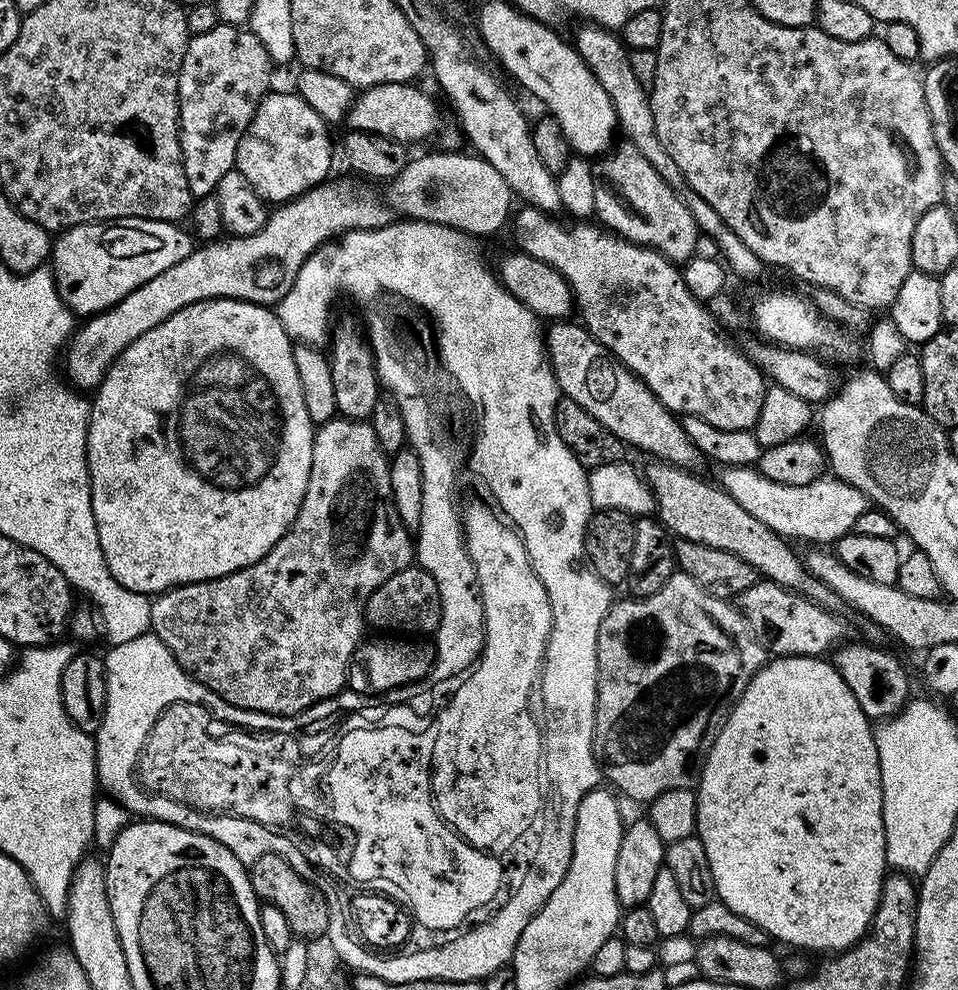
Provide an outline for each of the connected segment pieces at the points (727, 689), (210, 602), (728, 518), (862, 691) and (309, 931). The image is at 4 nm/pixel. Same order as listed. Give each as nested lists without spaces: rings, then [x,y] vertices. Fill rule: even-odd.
[[[720,600],[720,674],[714,668],[714,656],[708,660],[708,644],[704,646],[698,640],[700,636],[696,636],[690,640],[690,650],[684,652],[686,642],[674,642],[676,638],[666,636],[658,618],[660,614],[674,612],[638,612],[638,618],[626,626],[616,626],[614,622],[614,634],[602,634],[599,629],[596,639],[596,759],[621,797],[643,802],[651,802],[658,794],[666,794],[666,790],[692,788],[697,783],[704,766],[706,741],[720,732],[726,705],[739,700],[752,675],[766,663],[764,645],[753,636],[752,625],[735,603]]]
[[[333,418],[315,429],[312,437],[312,461],[310,462],[310,478],[306,486],[306,494],[302,498],[302,506],[294,518],[294,522],[286,530],[286,534],[258,562],[245,568],[231,572],[229,576],[219,576],[213,580],[203,580],[193,584],[180,584],[177,588],[169,588],[152,600],[150,622],[151,635],[156,635],[169,657],[181,668],[184,676],[192,676],[201,688],[208,688],[218,698],[230,702],[235,708],[244,708],[248,712],[265,712],[271,716],[296,716],[310,706],[319,704],[334,694],[345,691],[348,683],[348,667],[352,656],[362,643],[365,635],[364,601],[396,572],[409,567],[414,560],[414,540],[409,528],[398,518],[398,510],[392,501],[390,486],[390,470],[388,469],[389,453],[384,453],[376,432],[371,423],[363,420],[346,420]]]
[[[652,462],[648,469],[643,469],[642,475],[652,488],[652,496],[656,500],[655,515],[673,537],[726,550],[742,558],[742,562],[750,562],[750,566],[754,566],[763,579],[772,580],[791,592],[801,592],[826,609],[841,607],[840,597],[808,573],[807,563],[801,557],[800,560],[796,557],[791,548],[793,545],[785,537],[770,530],[766,522],[758,522],[754,514],[742,510],[742,506],[738,506],[738,502],[734,502],[734,498],[730,498],[730,494],[719,483],[707,484],[696,474],[695,471],[675,468],[663,462]]]
[[[848,643],[833,651],[830,662],[854,694],[863,712],[874,722],[882,722],[899,713],[911,695],[908,674],[899,660],[884,650],[866,644]]]
[[[271,852],[262,854],[262,858],[255,860],[250,865],[252,889],[264,904],[272,904],[282,910],[297,937],[323,936],[327,933],[330,922],[328,898],[312,881],[304,877],[303,871],[287,855],[285,856],[280,852]]]

